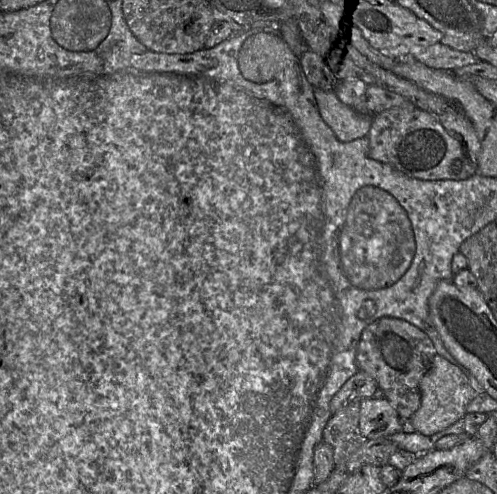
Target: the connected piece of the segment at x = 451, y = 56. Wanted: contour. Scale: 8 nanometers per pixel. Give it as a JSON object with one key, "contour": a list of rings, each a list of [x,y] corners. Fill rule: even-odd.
{"contour":[[[441,42],[419,50],[409,59],[420,62],[427,67],[448,72],[455,72],[461,67],[480,61],[473,52],[457,51]]]}

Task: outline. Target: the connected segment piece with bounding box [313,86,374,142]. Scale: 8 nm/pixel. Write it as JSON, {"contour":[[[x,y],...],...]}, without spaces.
{"contour":[[[313,86],[313,91],[323,120],[331,128],[338,140],[341,142],[351,142],[368,135],[374,115],[360,113],[356,109],[346,105],[339,99],[333,88]]]}

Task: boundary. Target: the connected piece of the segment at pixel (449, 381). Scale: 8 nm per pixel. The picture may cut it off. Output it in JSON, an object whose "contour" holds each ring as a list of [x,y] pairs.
{"contour":[[[436,353],[432,365],[419,384],[421,402],[418,410],[411,416],[414,429],[431,436],[453,425],[466,414],[468,404],[477,396],[471,387],[468,375],[457,365],[452,364]]]}

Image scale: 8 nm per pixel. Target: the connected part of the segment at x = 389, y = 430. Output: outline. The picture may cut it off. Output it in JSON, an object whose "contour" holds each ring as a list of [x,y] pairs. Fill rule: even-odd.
{"contour":[[[366,398],[357,401],[360,406],[359,428],[367,440],[386,438],[402,431],[401,419],[385,398]]]}

